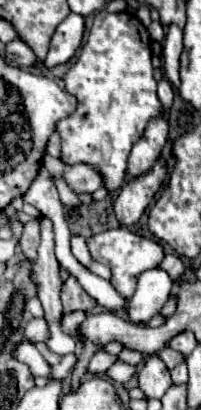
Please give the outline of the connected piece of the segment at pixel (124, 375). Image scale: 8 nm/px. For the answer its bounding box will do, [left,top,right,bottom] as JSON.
[108,361,136,383]

